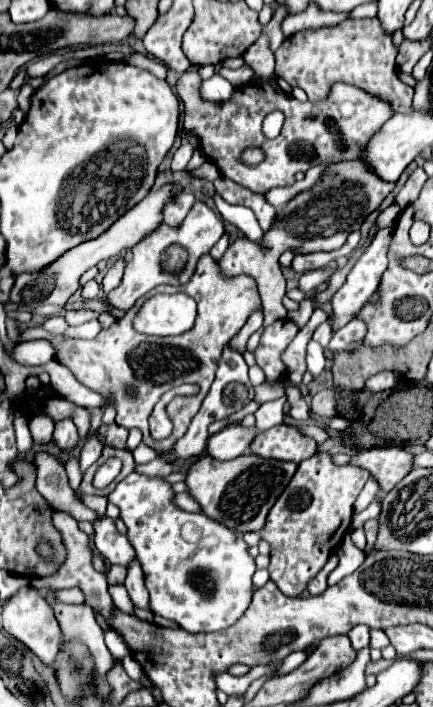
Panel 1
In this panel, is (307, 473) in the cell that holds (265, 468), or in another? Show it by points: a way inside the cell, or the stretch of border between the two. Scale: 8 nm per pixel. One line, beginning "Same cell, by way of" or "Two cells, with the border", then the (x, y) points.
Two cells, with the border (258, 532), (265, 526), (271, 507), (273, 507), (279, 495), (291, 482), (293, 475), (295, 475), (298, 469), (298, 464)

